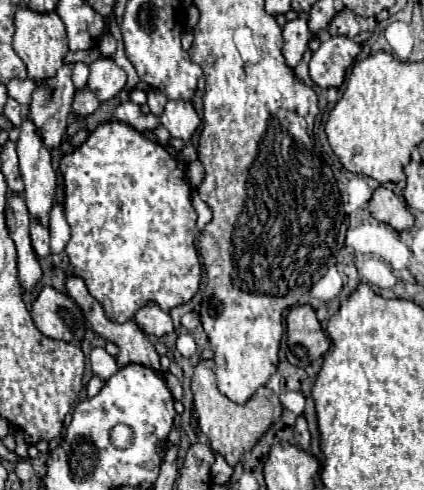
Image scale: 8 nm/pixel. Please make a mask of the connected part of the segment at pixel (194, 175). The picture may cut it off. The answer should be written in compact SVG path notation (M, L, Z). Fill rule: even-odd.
M195 160L195 162L189 164L189 172L187 172L187 176L189 176L191 186L197 188L197 186L201 184L201 180L203 180L203 166L201 166L199 160Z

